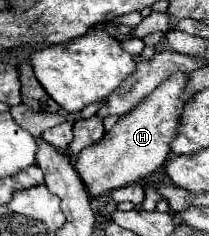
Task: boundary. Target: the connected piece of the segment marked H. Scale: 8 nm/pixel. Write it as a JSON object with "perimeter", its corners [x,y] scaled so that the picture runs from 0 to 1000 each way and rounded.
{"perimeter":[[[852,305],[785,339],[727,398],[708,398],[641,466],[622,466],[574,517],[488,576],[469,610],[440,610],[344,669],[344,695],[411,797],[411,822],[459,839],[526,805],[565,805],[622,771],[670,771],[746,729],[813,653],[813,602],[842,576],[842,534],[880,466],[880,364],[900,314]]]}

